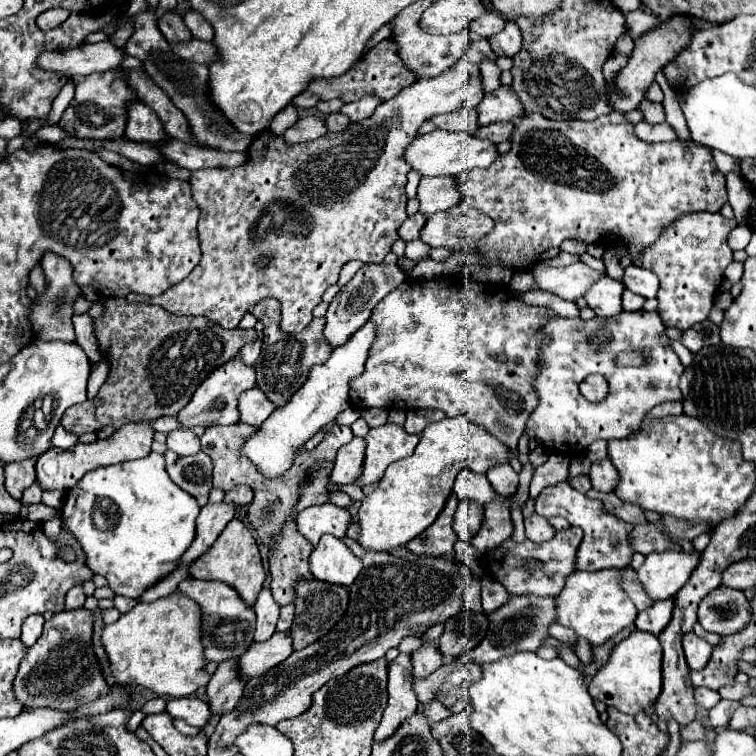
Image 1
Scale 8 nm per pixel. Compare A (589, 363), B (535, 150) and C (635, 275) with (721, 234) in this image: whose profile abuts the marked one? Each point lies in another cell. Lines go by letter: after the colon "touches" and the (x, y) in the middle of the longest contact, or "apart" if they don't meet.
A: touches (661, 318)
B: touches (673, 222)
C: touches (653, 273)

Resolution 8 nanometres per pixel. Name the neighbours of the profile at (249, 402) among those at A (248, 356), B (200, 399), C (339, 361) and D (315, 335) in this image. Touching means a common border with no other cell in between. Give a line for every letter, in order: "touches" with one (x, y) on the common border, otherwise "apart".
A: apart
B: touches (238, 399)
C: touches (267, 418)
D: touches (266, 396)

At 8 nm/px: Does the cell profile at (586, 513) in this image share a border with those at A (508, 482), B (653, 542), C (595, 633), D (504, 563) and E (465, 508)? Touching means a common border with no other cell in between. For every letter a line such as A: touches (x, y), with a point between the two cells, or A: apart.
A: apart
B: touches (630, 541)
C: touches (599, 568)
D: touches (579, 544)
E: apart

